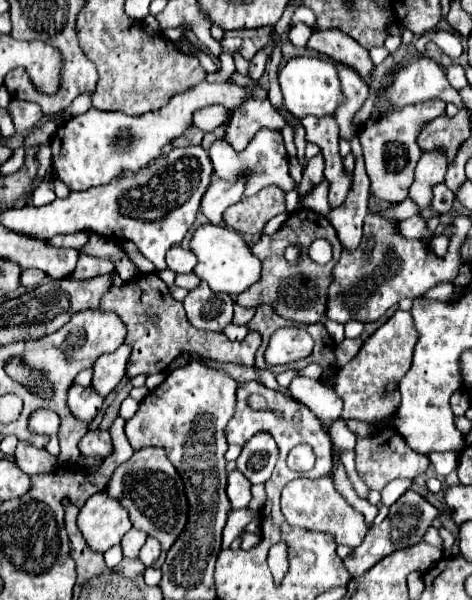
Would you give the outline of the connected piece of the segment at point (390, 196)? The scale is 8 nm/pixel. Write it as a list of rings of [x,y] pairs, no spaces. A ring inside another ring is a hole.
[[[424,101],[420,105],[408,105],[400,113],[390,113],[384,121],[366,121],[360,127],[360,145],[364,153],[366,173],[370,177],[370,193],[388,203],[400,203],[408,197],[408,187],[414,181],[414,169],[422,155],[416,145],[416,133],[420,133],[420,125],[424,121],[432,121],[442,115],[446,103],[442,101]]]

